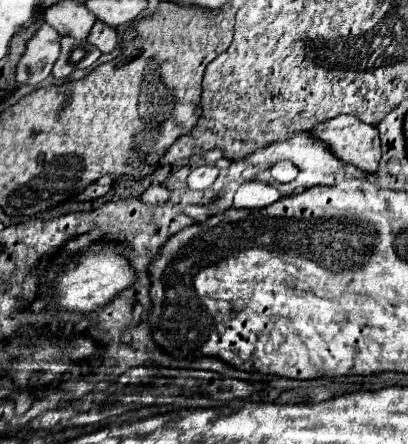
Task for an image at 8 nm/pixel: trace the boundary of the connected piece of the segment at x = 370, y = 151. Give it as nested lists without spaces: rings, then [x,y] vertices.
[[[338,115],[316,125],[312,135],[328,143],[342,161],[352,163],[362,171],[376,171],[378,163],[368,163],[380,159],[380,137],[376,125],[366,125],[352,115]]]

